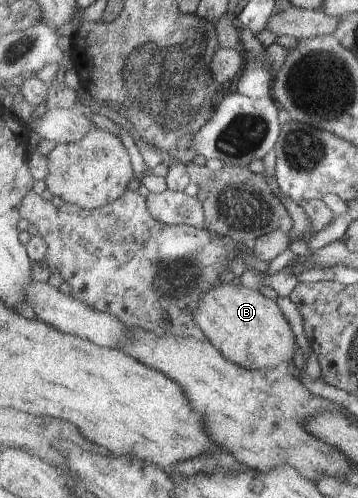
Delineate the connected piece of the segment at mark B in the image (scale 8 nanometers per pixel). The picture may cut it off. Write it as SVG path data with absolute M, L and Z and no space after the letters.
M227 278L201 297L197 308L193 311L193 316L195 324L205 333L208 341L235 364L253 370L291 366L295 355L296 336L276 301L267 299L263 293L243 285L235 287L230 283L230 278Z

